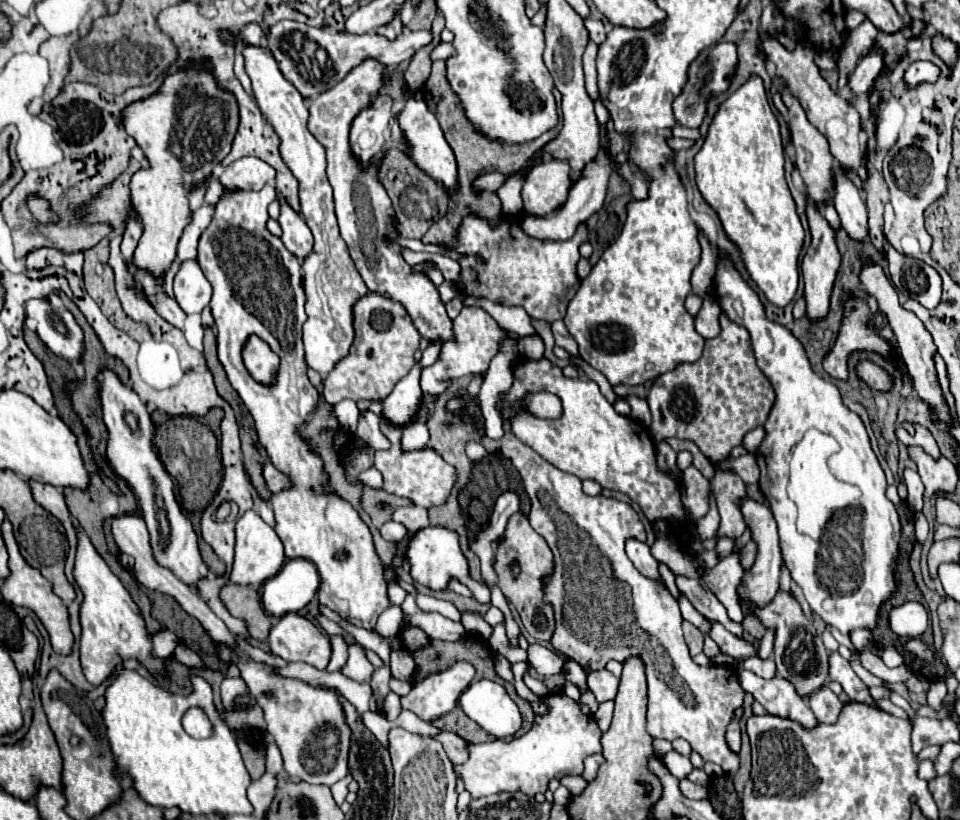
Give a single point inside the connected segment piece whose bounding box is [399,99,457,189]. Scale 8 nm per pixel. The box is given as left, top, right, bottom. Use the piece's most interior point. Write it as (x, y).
(427, 147)

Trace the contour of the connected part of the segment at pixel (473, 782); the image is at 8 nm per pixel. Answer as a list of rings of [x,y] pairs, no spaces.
[[[553,693],[541,699],[547,705],[545,715],[537,715],[531,731],[513,741],[495,739],[491,743],[467,743],[467,761],[453,765],[457,779],[463,781],[465,789],[473,799],[497,793],[525,793],[533,797],[535,793],[545,793],[551,779],[561,779],[565,775],[581,775],[583,759],[593,753],[601,753],[601,729],[595,719],[583,715],[579,705],[567,695]]]

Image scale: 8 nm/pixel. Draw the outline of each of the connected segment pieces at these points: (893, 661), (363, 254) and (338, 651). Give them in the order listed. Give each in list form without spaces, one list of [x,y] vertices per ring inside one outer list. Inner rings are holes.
[[[887,647],[883,651],[883,657],[881,659],[883,659],[883,663],[887,667],[899,667],[899,665],[903,665],[903,653],[897,647]]]
[[[371,57],[363,59],[345,75],[343,81],[311,101],[307,129],[327,149],[327,177],[333,187],[333,203],[341,227],[341,237],[345,239],[351,259],[355,261],[355,267],[361,273],[367,289],[401,303],[411,317],[413,327],[423,339],[431,343],[447,343],[455,339],[453,321],[445,311],[445,303],[441,301],[437,287],[427,275],[413,271],[413,267],[403,259],[399,247],[389,239],[389,227],[397,229],[397,215],[383,183],[379,181],[381,157],[373,157],[369,165],[363,165],[349,147],[349,129],[353,119],[359,115],[359,111],[373,103],[383,83],[385,65]]]
[[[331,637],[331,645],[333,645],[333,655],[327,665],[327,671],[339,671],[347,661],[347,645],[343,637]]]

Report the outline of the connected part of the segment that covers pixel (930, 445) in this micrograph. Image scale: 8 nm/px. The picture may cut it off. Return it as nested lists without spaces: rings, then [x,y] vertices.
[[[913,425],[915,427],[915,435],[905,443],[907,447],[921,447],[927,455],[931,455],[933,459],[941,459],[941,451],[939,451],[939,445],[935,441],[935,437],[931,435],[931,431],[923,425]]]

